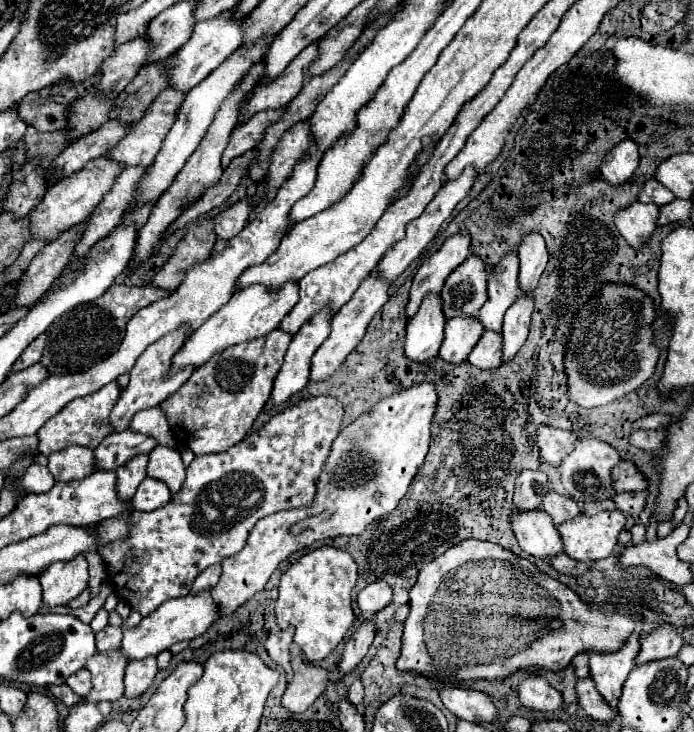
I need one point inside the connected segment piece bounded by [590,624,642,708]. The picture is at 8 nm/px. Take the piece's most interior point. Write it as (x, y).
(609, 671)

